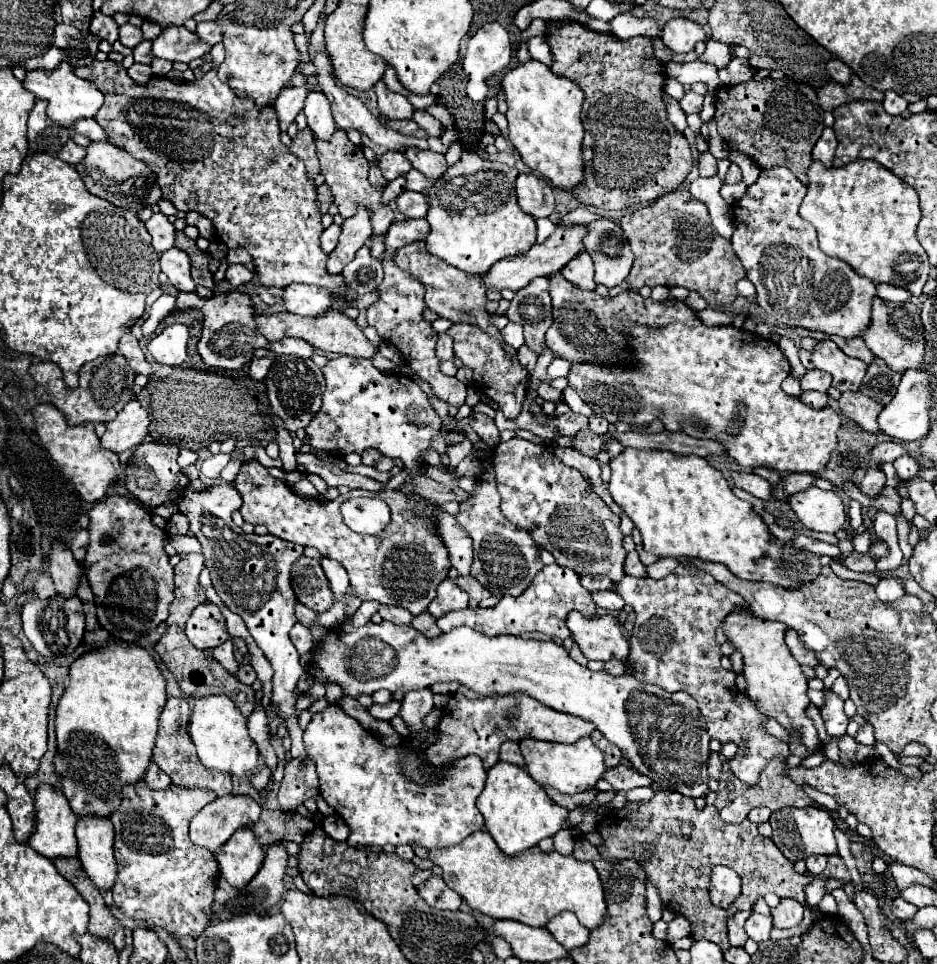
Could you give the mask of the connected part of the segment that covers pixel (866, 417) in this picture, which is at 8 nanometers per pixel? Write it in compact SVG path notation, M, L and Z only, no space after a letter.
M844 392L840 396L838 404L840 404L840 412L846 418L854 420L856 424L860 424L862 430L880 432L876 418L878 418L878 414L882 410L882 404L874 402L872 398L864 396L862 392Z

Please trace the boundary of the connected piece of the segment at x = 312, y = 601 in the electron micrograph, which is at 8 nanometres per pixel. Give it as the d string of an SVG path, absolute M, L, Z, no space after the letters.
M300 556L294 562L292 588L294 588L296 600L316 612L326 612L334 604L328 580L322 572L322 566L314 558Z

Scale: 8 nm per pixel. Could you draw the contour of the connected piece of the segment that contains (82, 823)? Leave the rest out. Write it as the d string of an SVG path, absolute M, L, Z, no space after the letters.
M80 816L76 822L78 858L82 860L84 872L104 892L110 890L116 880L114 860L114 826L108 818Z

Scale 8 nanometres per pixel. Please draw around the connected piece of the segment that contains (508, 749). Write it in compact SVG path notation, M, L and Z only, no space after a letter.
M504 742L502 748L500 748L500 760L524 768L524 758L522 758L522 754L520 754L518 742Z

